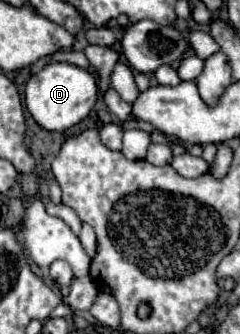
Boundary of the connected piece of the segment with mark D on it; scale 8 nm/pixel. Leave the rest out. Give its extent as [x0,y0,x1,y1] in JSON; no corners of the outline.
[24,63,98,133]

